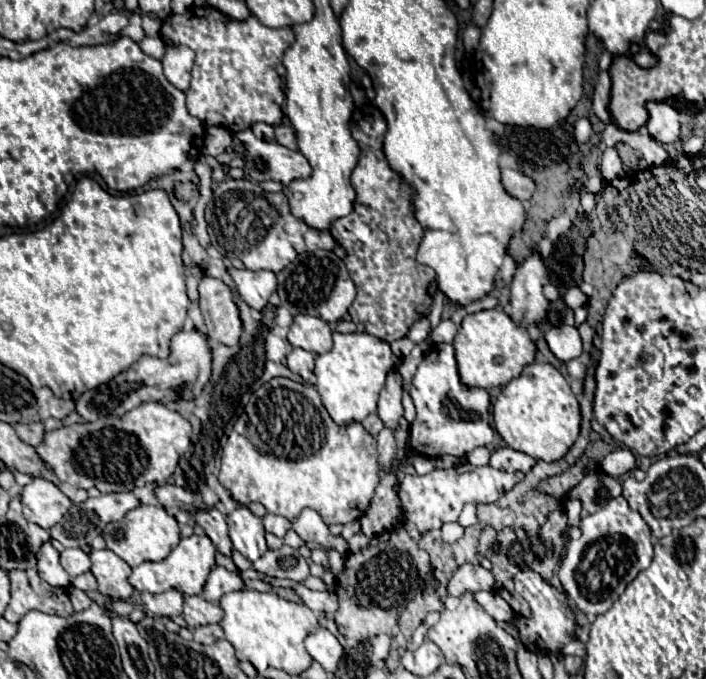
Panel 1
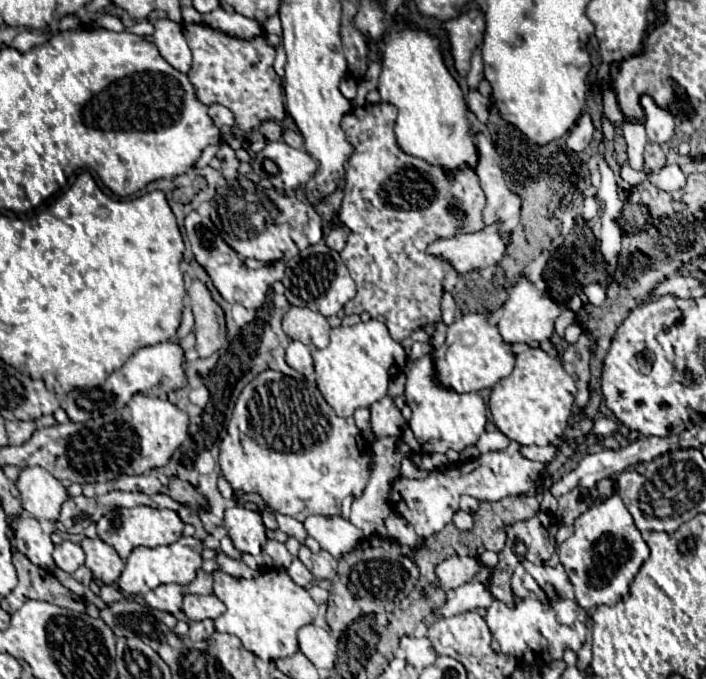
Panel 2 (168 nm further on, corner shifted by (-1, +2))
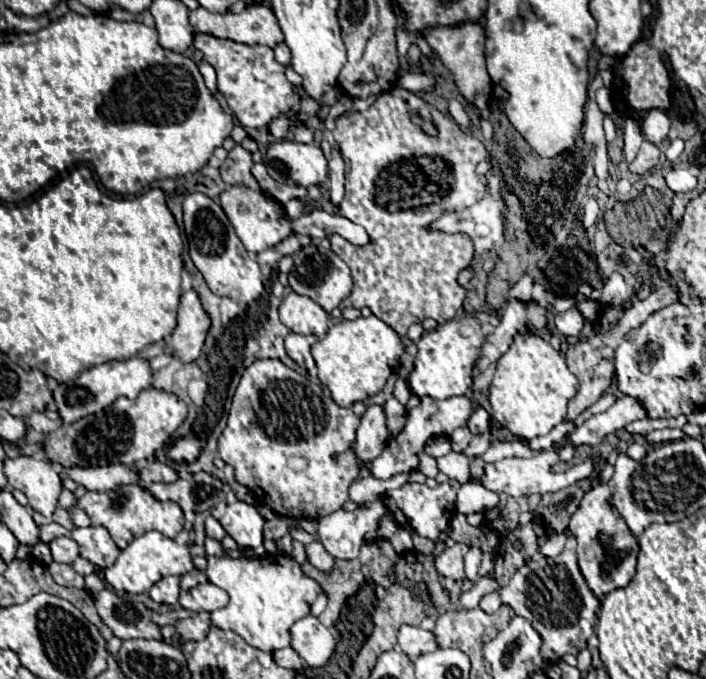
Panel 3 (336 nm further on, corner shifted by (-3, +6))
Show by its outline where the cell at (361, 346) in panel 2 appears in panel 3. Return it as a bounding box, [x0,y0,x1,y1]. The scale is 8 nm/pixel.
[312,314,404,406]

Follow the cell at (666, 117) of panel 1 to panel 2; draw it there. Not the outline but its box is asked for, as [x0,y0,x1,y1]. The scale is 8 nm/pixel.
[640,96,674,144]

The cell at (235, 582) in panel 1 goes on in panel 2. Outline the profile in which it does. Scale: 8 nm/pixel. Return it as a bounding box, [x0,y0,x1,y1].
[188,570,214,594]

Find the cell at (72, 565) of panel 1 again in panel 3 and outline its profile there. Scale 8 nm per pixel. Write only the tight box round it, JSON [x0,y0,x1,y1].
[48,536,80,564]

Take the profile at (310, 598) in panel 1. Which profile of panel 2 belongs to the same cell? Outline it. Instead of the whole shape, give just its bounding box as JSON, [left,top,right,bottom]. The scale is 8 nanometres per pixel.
[216,552,260,578]

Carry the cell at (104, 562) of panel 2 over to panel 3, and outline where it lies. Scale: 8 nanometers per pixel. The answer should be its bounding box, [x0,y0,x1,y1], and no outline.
[70,528,120,568]

